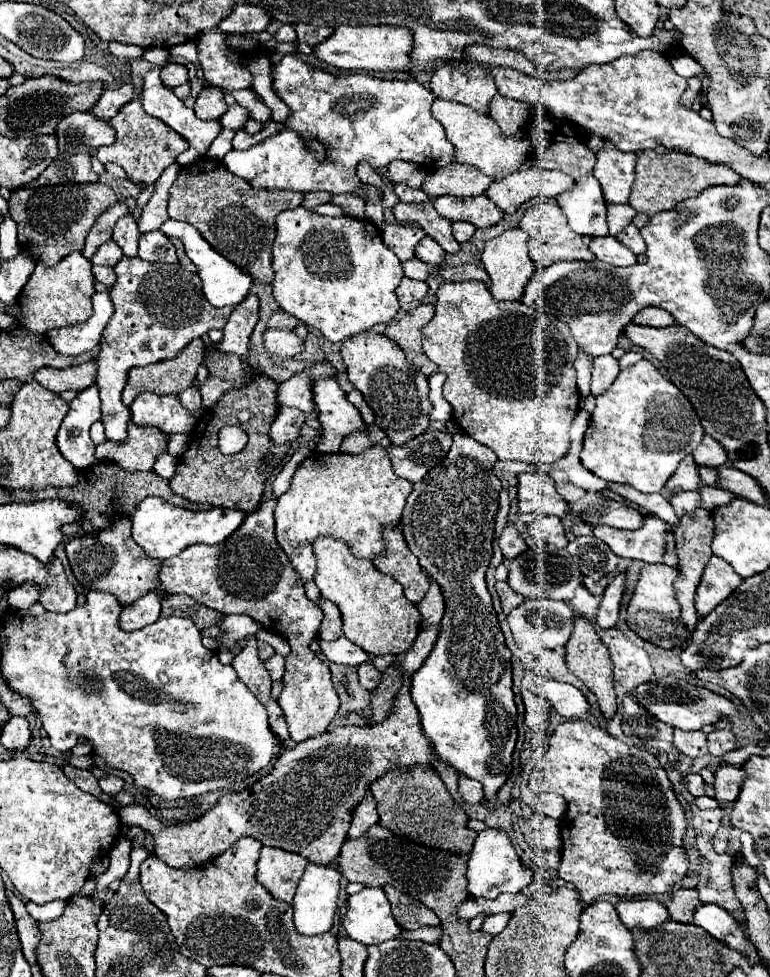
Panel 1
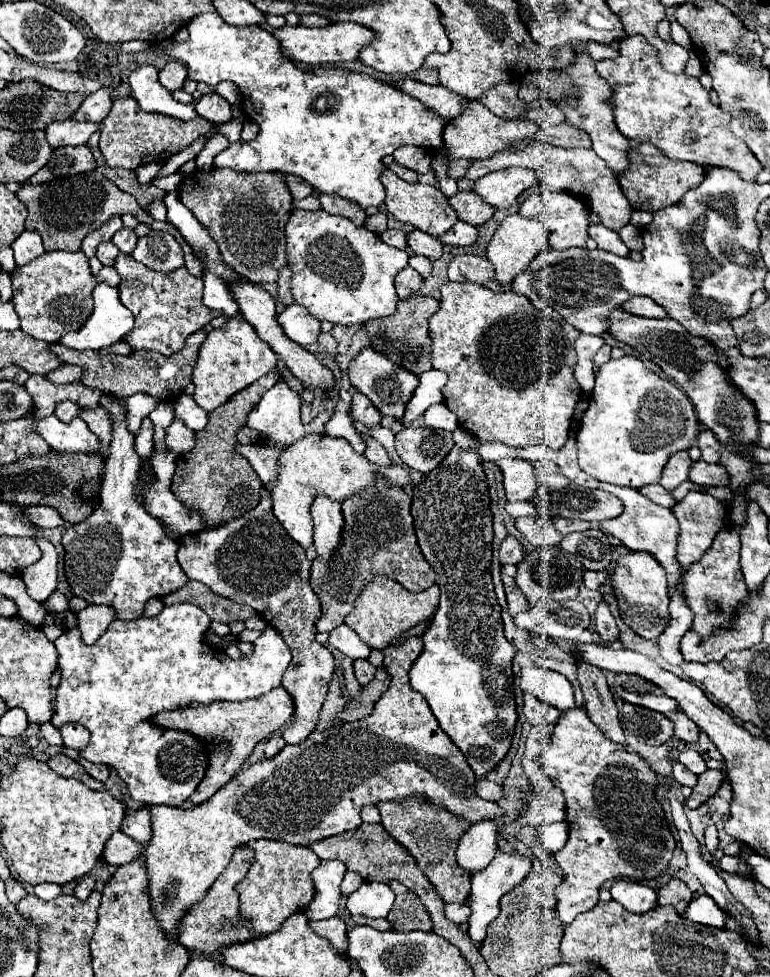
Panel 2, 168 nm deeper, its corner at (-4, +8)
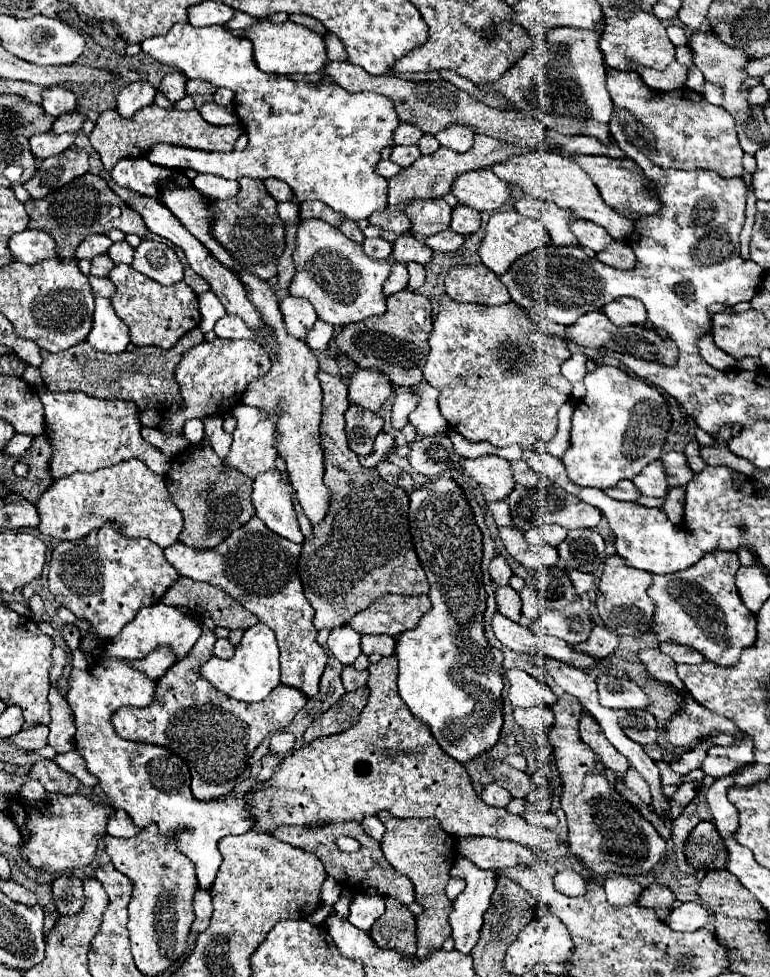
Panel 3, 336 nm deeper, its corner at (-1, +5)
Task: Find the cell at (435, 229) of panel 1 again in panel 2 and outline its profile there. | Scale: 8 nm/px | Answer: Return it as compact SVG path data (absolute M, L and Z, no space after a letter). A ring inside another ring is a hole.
M386 168L380 174L380 182L386 188L386 208L396 220L412 224L414 228L418 228L422 232L428 232L428 234L432 234L436 238L440 238L444 232L448 232L456 224L458 216L452 210L452 206L448 204L446 196L440 192L440 188L420 184L420 182L418 184L408 184L402 178L398 178L390 168Z

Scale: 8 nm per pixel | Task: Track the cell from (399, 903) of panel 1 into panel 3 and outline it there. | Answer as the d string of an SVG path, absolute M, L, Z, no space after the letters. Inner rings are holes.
M385 897L385 913L373 923L369 935L379 949L395 949L403 959L415 957L415 915L393 897Z

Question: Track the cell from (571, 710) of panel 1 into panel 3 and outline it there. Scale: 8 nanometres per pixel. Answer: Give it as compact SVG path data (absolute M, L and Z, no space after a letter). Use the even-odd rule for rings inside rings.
M509 669L503 673L509 681L509 701L513 707L533 707L533 705L553 705L557 697L553 691L519 669Z

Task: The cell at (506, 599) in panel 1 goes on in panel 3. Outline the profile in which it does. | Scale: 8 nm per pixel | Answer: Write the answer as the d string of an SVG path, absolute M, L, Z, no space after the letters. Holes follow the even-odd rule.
M509 585L497 587L495 601L497 601L497 609L505 617L509 617L511 621L519 621L521 619L521 599L519 599L519 593L515 589L511 589Z

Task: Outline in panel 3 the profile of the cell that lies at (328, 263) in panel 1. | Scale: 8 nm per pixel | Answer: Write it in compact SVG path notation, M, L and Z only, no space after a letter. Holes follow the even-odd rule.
M317 219L301 221L293 263L297 273L289 285L289 291L291 295L309 299L321 321L329 325L347 325L385 311L385 295L381 287L389 275L393 259L369 259L361 251L361 243L345 239L345 235L341 235L335 227L329 227Z

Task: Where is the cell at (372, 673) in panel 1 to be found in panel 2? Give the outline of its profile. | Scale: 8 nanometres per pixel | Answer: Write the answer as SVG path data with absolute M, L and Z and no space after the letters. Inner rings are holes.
M354 660L354 674L356 674L358 682L360 682L362 686L366 686L368 682L374 680L376 668L374 668L368 660Z

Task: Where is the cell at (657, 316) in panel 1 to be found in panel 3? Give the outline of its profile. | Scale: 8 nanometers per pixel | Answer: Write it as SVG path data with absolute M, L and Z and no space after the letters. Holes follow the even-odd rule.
M619 297L619 299L611 301L609 305L605 305L601 311L617 327L643 325L647 321L647 311L645 311L643 303L633 297Z

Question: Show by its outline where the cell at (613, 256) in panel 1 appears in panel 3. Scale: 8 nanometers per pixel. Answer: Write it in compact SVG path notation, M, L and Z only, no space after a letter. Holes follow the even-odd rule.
M575 219L571 223L571 231L577 237L577 243L581 247L589 247L595 253L599 253L603 247L607 247L613 241L601 225L587 219Z

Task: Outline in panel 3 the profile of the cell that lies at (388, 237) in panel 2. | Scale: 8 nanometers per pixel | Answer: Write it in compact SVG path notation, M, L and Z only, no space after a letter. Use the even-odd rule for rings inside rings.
M377 237L377 239L365 239L363 241L363 251L365 255L373 257L373 259L387 259L391 255L391 243Z

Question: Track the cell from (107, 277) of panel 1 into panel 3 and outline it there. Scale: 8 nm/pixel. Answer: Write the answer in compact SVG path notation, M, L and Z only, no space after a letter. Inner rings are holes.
M89 277L89 285L93 289L93 295L101 295L101 297L111 297L115 293L113 283L105 277L105 279L97 279L97 277Z

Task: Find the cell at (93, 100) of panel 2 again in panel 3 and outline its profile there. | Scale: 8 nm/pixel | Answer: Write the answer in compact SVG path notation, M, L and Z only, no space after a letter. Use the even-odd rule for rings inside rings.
M65 113L65 115L59 115L55 121L53 121L53 127L51 131L61 135L61 133L77 133L81 129L85 121L85 115L81 113Z

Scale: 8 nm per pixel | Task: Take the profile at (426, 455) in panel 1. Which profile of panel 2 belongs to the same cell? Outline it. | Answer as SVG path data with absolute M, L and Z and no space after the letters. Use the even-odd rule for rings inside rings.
M402 428L396 434L396 452L400 460L422 474L434 470L452 450L452 432L434 428Z

